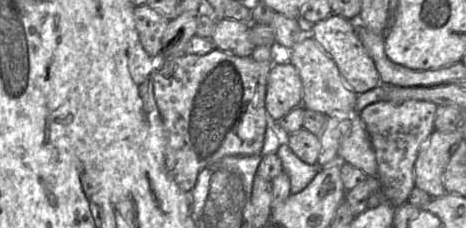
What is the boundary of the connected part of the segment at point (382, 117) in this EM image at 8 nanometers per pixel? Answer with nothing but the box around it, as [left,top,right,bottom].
[359,100,437,207]

